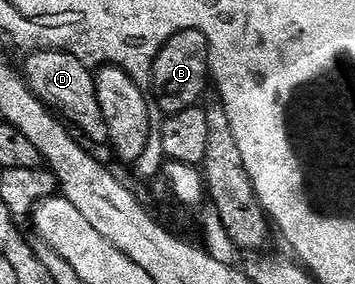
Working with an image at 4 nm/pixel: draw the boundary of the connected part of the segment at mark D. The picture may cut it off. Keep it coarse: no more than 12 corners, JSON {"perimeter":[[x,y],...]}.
{"perimeter":[[34,51],[32,92],[89,144],[107,144],[89,64]]}

